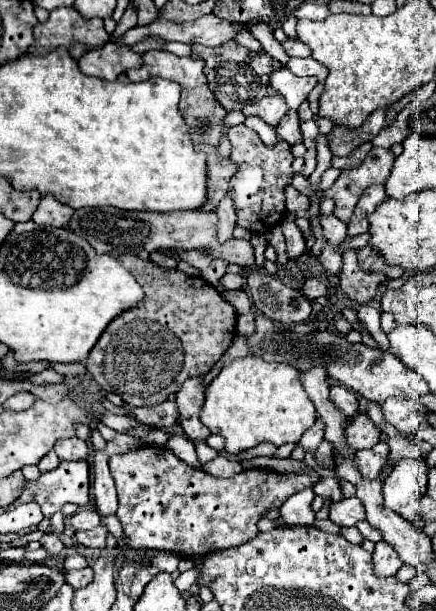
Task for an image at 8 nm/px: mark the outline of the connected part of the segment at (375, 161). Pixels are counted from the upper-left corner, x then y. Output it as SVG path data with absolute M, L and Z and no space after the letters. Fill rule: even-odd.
M373 148L367 158L361 162L361 166L353 170L343 170L341 176L333 182L331 188L323 190L323 198L331 198L335 202L335 216L349 224L355 204L359 202L363 190L371 184L385 182L391 168L393 168L395 156L391 150L385 148Z

